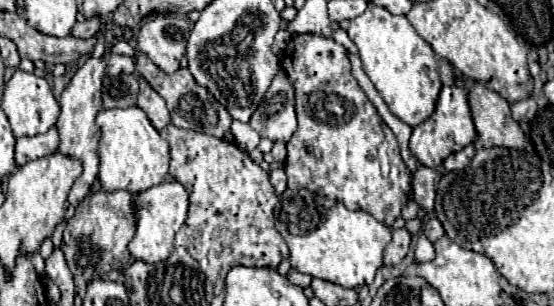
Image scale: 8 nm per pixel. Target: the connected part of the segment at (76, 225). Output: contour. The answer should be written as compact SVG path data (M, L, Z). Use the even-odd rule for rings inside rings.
M99 190L99 192L91 192L83 202L79 202L75 216L65 226L63 244L61 244L67 266L75 278L75 288L85 290L89 284L89 278L93 278L93 274L109 274L111 270L123 270L133 260L127 250L127 244L133 240L135 230L137 230L137 208L135 208L133 192ZM81 246L97 246L97 250L101 250L101 262L97 262L97 266L89 266L89 270L81 270L81 266L77 266L77 262L73 262L73 258L77 258L77 250L81 250Z

